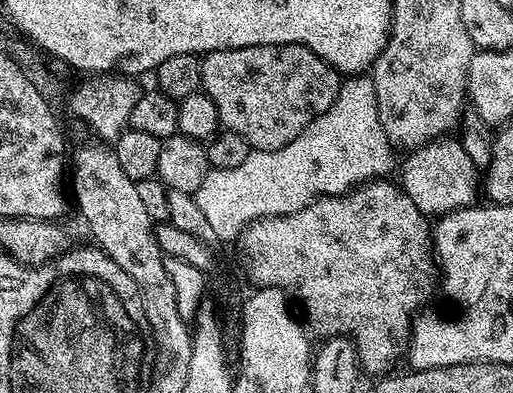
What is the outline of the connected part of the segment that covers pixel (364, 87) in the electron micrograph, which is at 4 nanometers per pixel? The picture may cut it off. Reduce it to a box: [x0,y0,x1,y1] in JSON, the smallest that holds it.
[195,73,394,240]

